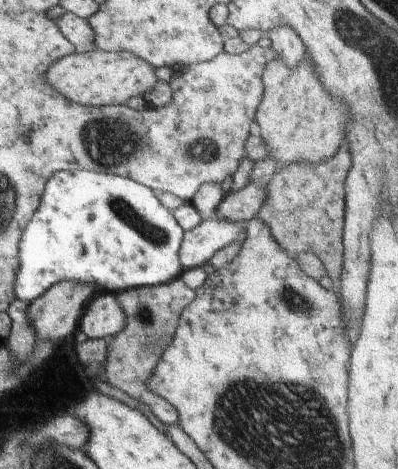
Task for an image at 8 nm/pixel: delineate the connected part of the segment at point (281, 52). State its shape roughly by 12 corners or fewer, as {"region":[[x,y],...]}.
{"region":[[288,25],[266,35],[290,69],[304,61],[304,43]]}

